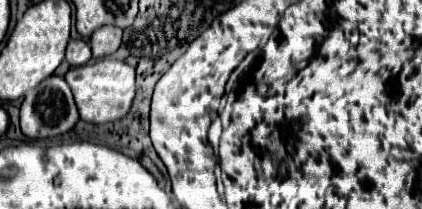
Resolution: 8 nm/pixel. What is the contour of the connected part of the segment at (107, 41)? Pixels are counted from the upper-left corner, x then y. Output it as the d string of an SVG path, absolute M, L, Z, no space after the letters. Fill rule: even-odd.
M103 25L101 29L97 29L89 39L91 49L93 49L93 57L101 59L101 57L115 53L121 45L121 37L123 37L123 29L119 29L119 27Z

